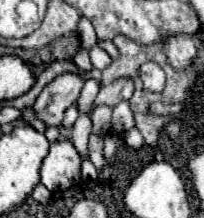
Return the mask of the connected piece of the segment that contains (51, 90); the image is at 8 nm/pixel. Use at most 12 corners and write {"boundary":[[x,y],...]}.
{"boundary":[[59,75],[33,105],[47,127],[59,125],[85,79]]}

